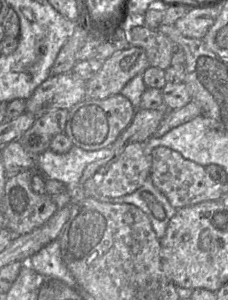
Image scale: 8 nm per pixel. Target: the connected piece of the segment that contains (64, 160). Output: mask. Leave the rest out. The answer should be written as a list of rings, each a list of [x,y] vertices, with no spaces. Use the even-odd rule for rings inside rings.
[[[77,146],[65,154],[53,152],[50,148],[37,156],[37,168],[43,176],[63,182],[66,193],[51,196],[58,209],[69,204],[72,192],[78,186],[87,165],[101,159],[110,159],[114,155],[112,148],[105,147],[96,151],[86,151]]]

